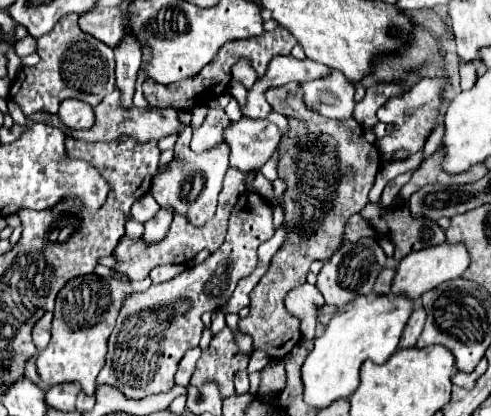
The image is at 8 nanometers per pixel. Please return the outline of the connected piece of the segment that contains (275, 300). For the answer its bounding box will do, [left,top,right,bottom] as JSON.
[238,83,380,361]

